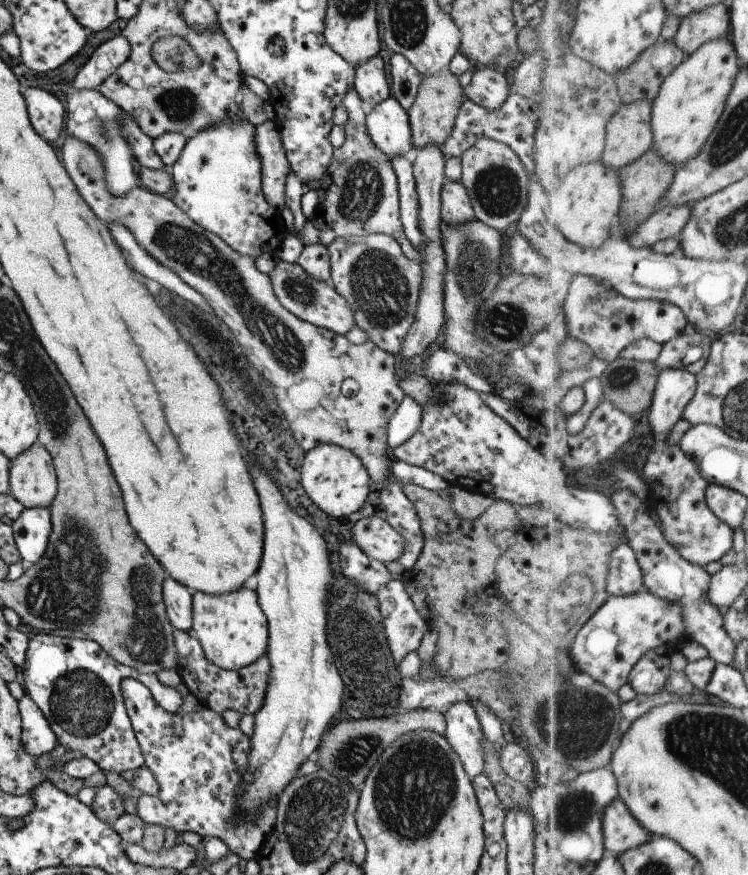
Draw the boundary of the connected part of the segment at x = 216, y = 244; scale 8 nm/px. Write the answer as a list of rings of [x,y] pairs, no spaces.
[[[65,138],[61,146],[61,164],[67,170],[71,182],[77,186],[81,198],[87,202],[89,210],[101,222],[117,222],[125,226],[137,244],[161,266],[171,270],[187,286],[197,290],[213,308],[217,318],[235,334],[241,354],[265,382],[271,386],[275,394],[278,408],[283,410],[287,424],[291,426],[293,438],[299,442],[303,450],[311,450],[319,444],[335,444],[353,454],[361,460],[371,488],[378,489],[389,479],[390,450],[385,442],[385,428],[387,422],[404,398],[401,388],[397,386],[393,364],[395,360],[391,354],[376,348],[371,342],[353,345],[344,335],[334,334],[313,324],[299,320],[279,304],[271,290],[268,274],[261,274],[255,268],[254,260],[246,255],[234,252],[215,234],[207,232],[201,226],[195,225],[175,204],[169,196],[151,194],[143,188],[135,186],[123,196],[111,196],[103,182],[103,160],[91,146],[79,142],[75,138]]]

